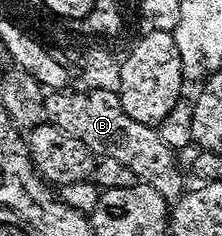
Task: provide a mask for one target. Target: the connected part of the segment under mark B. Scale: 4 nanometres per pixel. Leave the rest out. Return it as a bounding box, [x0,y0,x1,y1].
[45,88,185,200]

